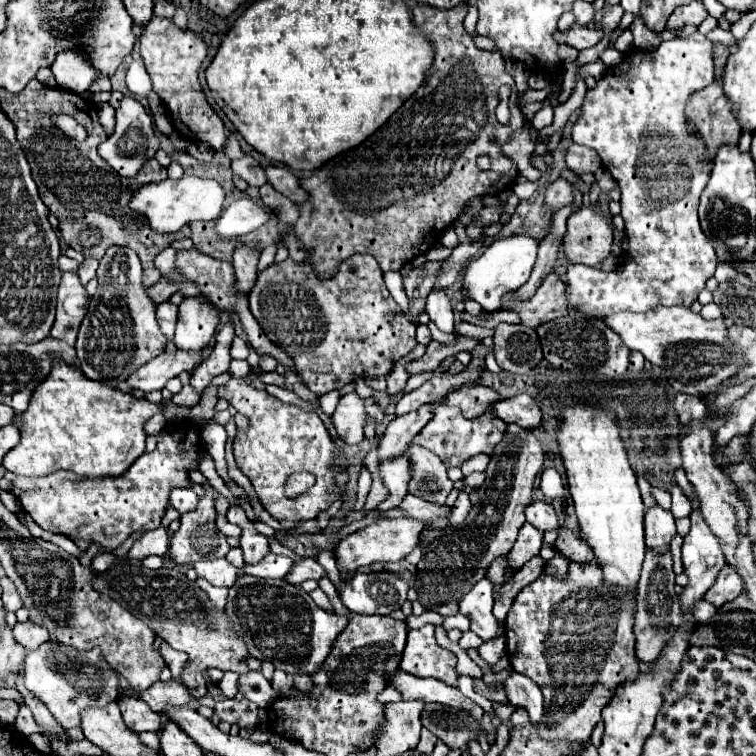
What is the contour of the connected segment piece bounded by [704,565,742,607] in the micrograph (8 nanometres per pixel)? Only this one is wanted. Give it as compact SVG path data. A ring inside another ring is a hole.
M726 565L718 573L716 583L710 587L710 591L706 591L704 599L710 601L710 603L714 603L716 607L720 607L726 601L736 599L740 593L742 593L742 577L738 575L738 571L734 571L734 567Z

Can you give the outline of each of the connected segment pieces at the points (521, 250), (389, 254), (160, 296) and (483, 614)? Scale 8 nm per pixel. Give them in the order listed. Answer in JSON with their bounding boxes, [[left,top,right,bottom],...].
[[462,235,538,311],[294,3,526,279],[148,279,176,303],[458,579,496,641]]

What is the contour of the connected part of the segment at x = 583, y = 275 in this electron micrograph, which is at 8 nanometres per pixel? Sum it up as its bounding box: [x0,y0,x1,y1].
[566,33,718,317]

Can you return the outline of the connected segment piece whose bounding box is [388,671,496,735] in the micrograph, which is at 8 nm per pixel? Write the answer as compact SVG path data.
M396 671L394 675L388 677L390 685L394 685L404 699L424 699L426 703L442 703L442 705L450 705L462 711L468 711L474 721L478 721L484 729L486 735L496 733L494 725L492 725L492 715L486 713L480 705L476 705L472 699L464 697L456 687L450 687L438 679L430 679L430 677L414 677L410 673L404 671Z

